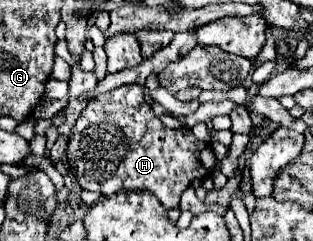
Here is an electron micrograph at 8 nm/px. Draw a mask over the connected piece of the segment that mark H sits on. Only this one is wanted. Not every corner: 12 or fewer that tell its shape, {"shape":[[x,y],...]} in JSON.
{"shape":[[141,85],[89,101],[67,159],[81,189],[151,191],[167,211],[215,167]]}

